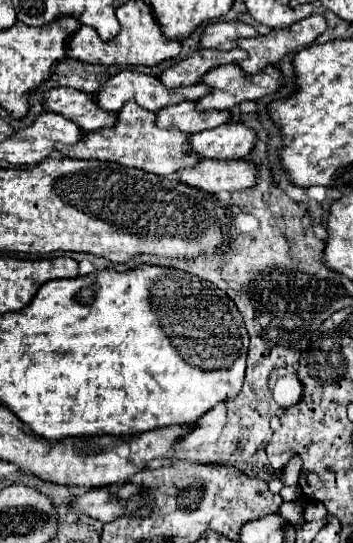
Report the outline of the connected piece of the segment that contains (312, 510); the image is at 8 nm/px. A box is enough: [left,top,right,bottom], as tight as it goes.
[303,502,328,523]

